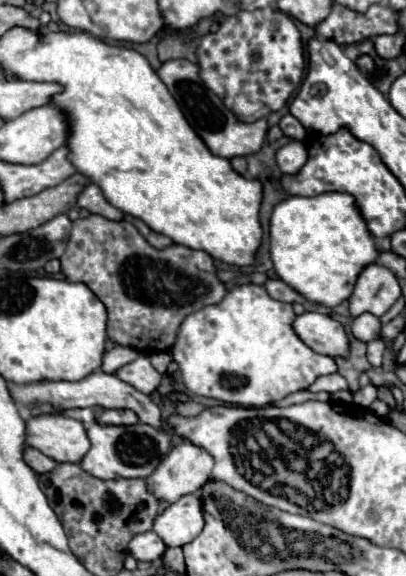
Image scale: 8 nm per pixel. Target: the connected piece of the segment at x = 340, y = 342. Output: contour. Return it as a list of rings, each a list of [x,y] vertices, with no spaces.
[[[304,313],[294,321],[296,335],[316,353],[328,355],[332,359],[350,357],[350,341],[348,335],[336,319],[322,313]]]

